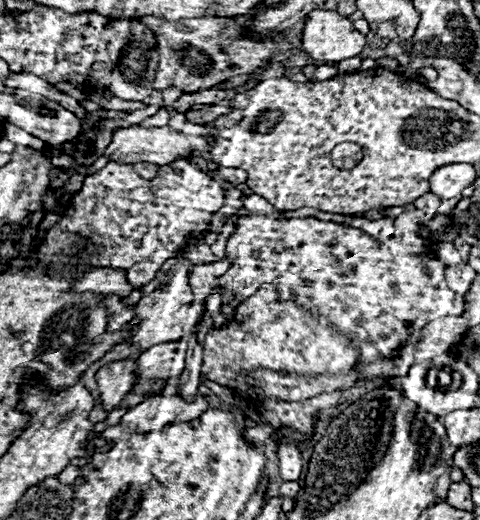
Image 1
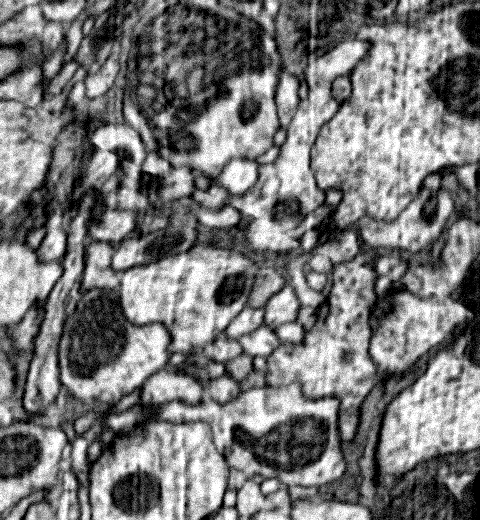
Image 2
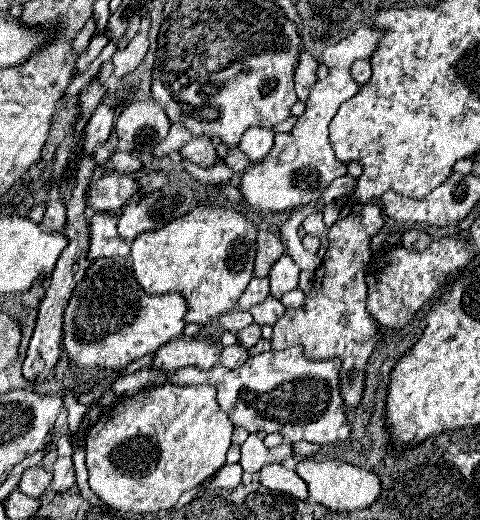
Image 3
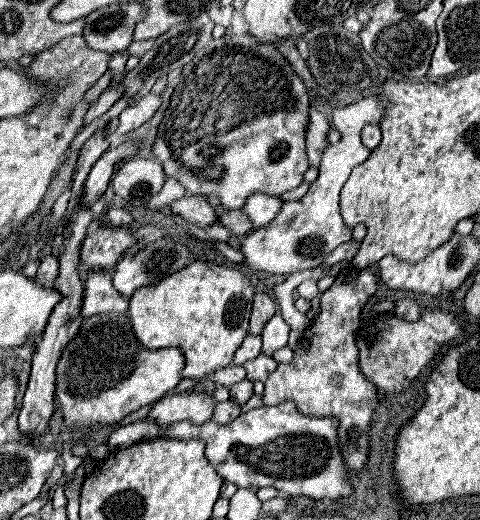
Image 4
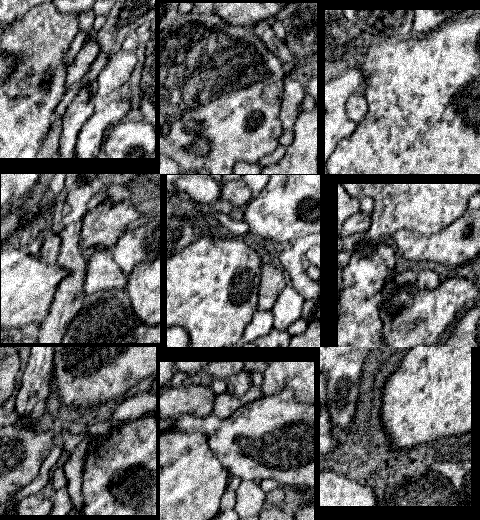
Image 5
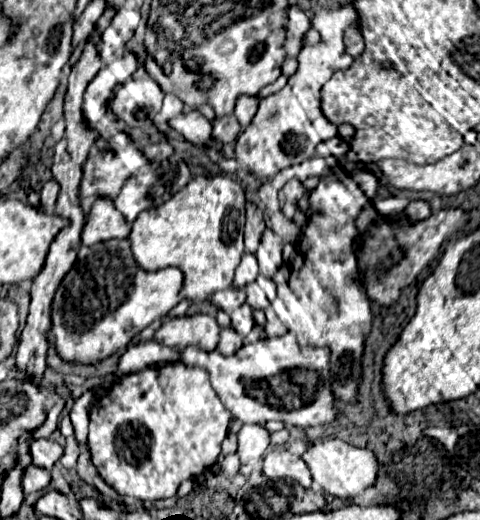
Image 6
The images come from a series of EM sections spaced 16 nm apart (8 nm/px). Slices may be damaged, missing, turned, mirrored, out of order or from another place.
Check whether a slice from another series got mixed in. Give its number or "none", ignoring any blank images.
1

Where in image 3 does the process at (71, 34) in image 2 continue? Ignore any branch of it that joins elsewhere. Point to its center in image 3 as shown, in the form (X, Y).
(101, 9)

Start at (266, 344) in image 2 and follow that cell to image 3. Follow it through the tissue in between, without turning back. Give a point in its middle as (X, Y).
(271, 310)

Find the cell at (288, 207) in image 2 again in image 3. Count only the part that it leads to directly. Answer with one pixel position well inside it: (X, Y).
(301, 165)

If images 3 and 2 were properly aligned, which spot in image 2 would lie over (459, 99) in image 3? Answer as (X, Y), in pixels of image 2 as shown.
(433, 114)

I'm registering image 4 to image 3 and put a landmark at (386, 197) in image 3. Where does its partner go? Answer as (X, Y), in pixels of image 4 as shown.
(384, 261)

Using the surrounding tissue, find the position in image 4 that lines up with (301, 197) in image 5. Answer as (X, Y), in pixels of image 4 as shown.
(305, 235)

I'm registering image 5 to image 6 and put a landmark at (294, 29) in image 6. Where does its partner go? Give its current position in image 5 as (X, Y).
(288, 100)

